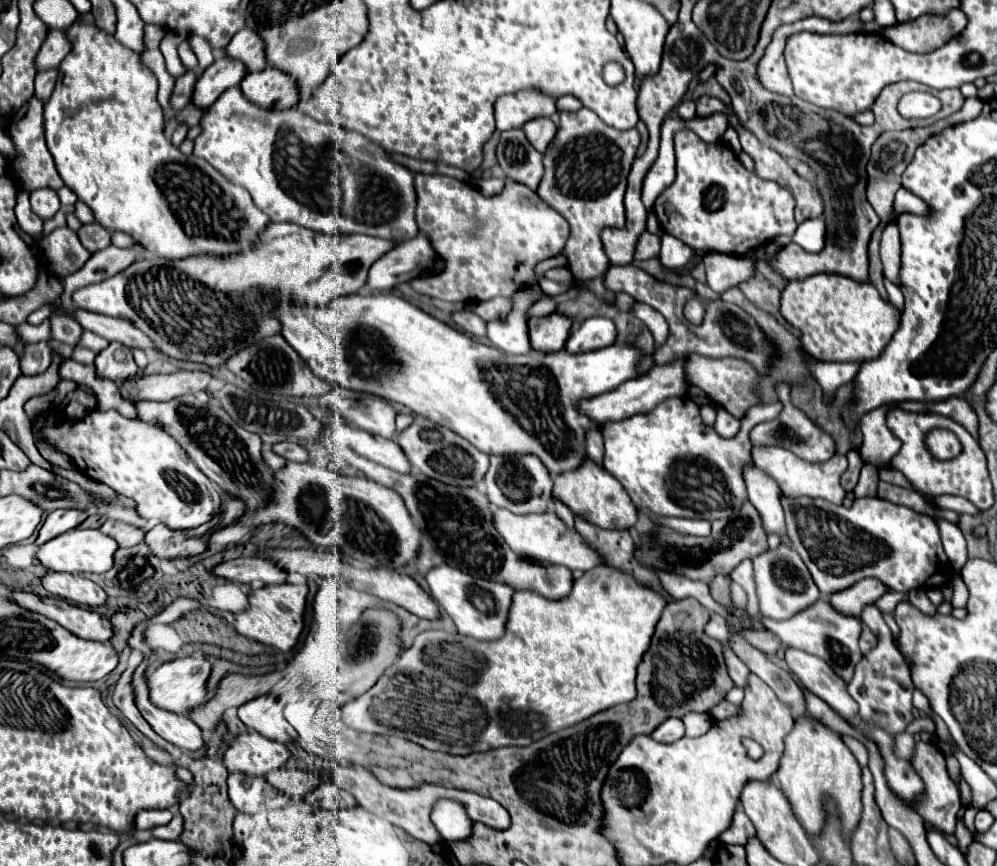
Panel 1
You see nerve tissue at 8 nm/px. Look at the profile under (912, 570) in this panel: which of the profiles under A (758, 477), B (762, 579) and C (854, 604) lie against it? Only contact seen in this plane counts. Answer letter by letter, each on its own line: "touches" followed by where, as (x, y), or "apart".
A: touches (785, 518)
B: touches (808, 569)
C: touches (859, 581)

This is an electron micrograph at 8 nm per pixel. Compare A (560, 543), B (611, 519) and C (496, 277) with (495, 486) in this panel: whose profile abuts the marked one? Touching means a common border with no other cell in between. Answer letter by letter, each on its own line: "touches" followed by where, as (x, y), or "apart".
A: touches (524, 514)
B: touches (553, 486)
C: apart

